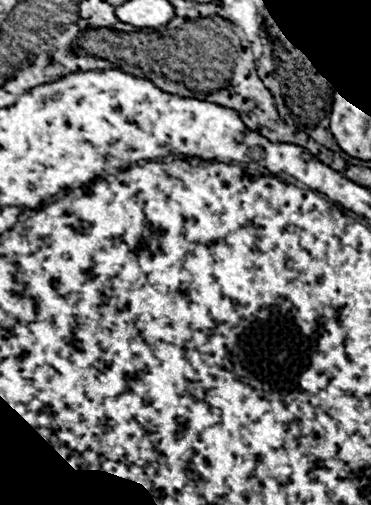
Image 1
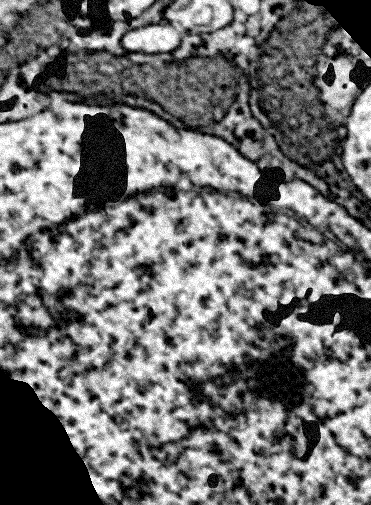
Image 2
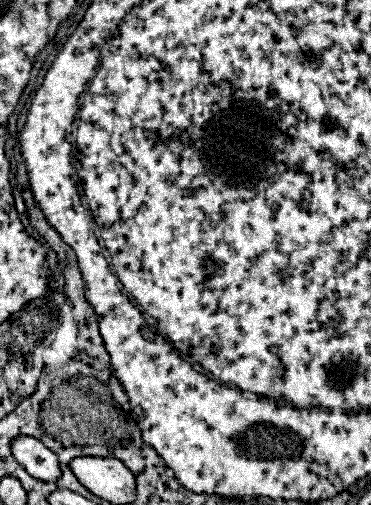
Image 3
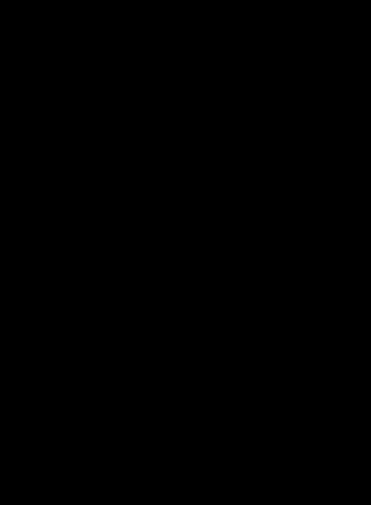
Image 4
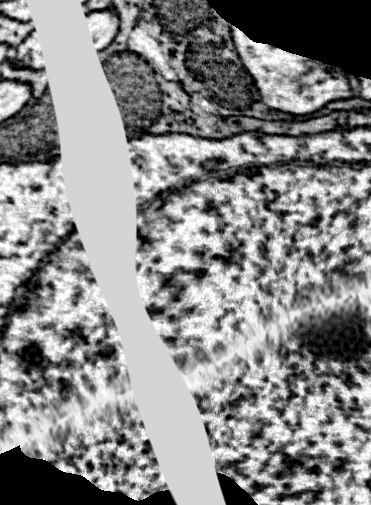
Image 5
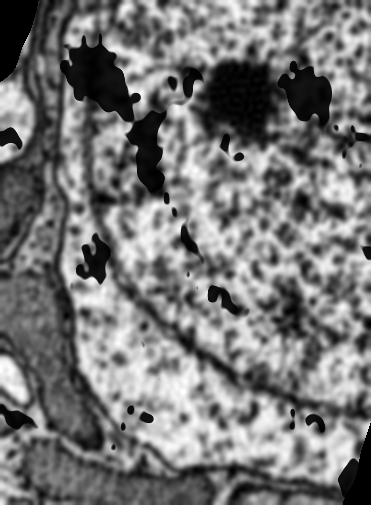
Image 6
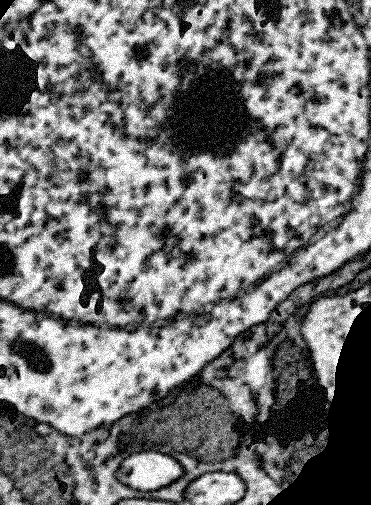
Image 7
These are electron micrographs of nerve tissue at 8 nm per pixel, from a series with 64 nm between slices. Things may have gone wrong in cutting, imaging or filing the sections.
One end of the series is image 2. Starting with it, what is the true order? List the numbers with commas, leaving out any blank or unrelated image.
2, 6, 1, 5, 7, 3

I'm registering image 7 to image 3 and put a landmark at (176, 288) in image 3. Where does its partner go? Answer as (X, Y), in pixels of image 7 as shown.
(190, 270)

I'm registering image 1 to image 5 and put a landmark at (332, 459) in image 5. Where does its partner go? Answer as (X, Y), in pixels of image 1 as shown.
(191, 467)

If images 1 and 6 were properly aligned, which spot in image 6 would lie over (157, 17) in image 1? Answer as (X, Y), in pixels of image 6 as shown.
(6, 362)

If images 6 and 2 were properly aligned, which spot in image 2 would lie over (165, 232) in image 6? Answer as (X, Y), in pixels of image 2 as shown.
(201, 245)

